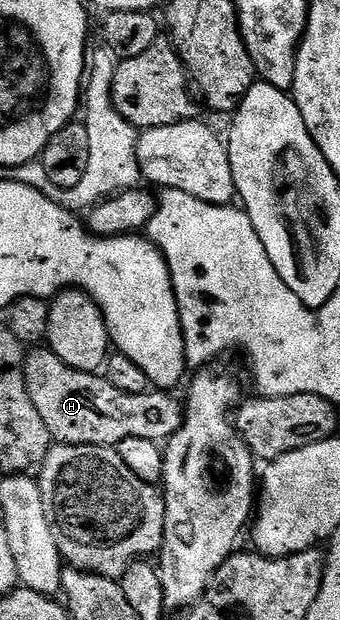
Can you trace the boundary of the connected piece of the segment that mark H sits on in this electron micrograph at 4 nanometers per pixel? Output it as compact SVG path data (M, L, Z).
M49 349L31 351L34 352L31 355L29 352L24 359L28 397L32 397L32 405L36 405L36 413L40 413L40 421L44 421L44 425L50 431L51 440L59 444L71 443L72 445L89 445L89 447L117 448L118 443L124 441L129 435L165 441L180 429L184 407L179 400L177 403L173 399L173 394L154 389L144 395L125 395L101 374L77 371L64 365L64 361L60 361L60 357L56 357L56 353L52 353Z

